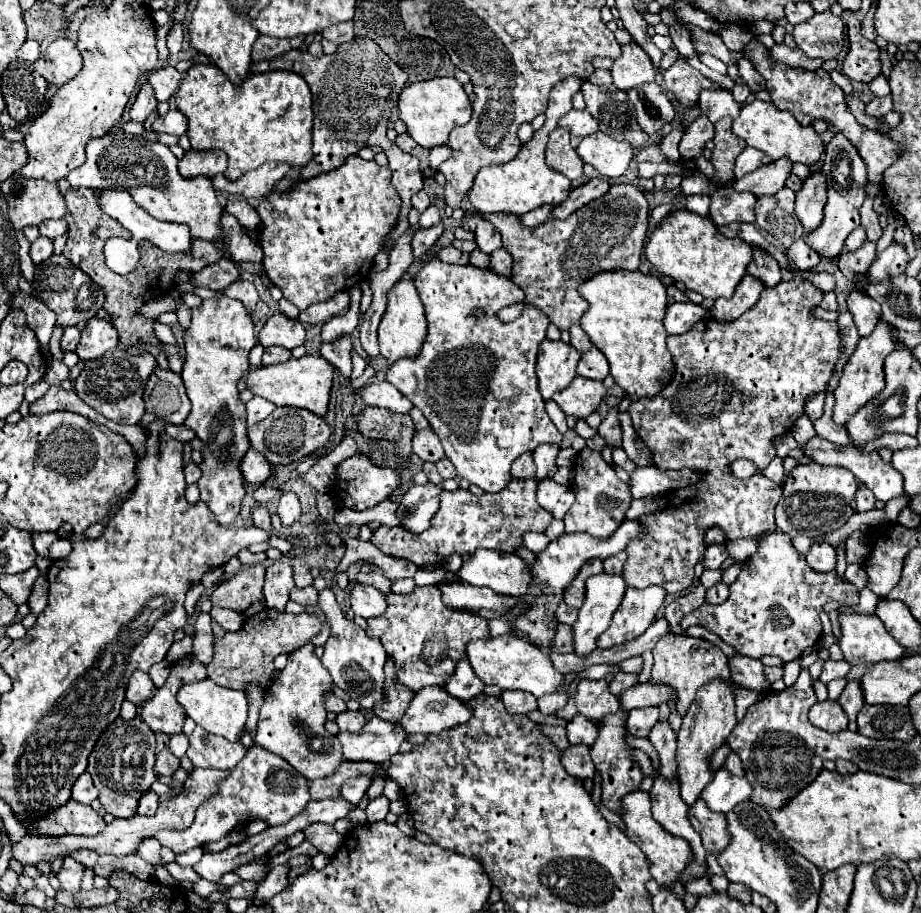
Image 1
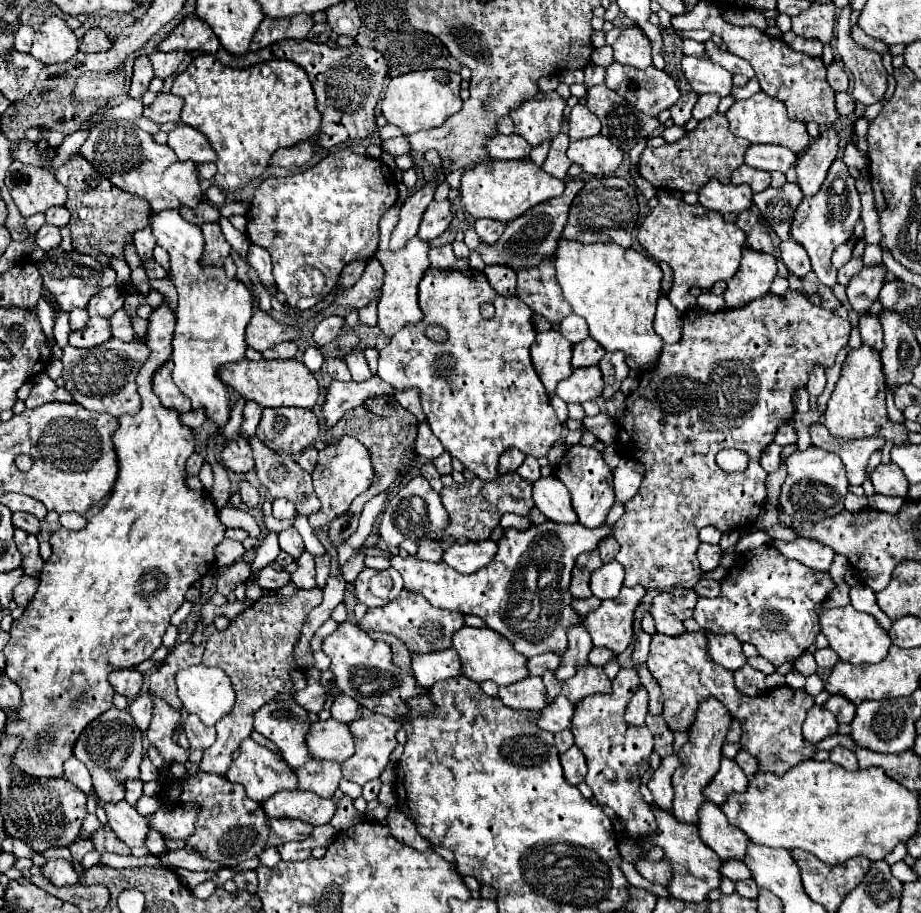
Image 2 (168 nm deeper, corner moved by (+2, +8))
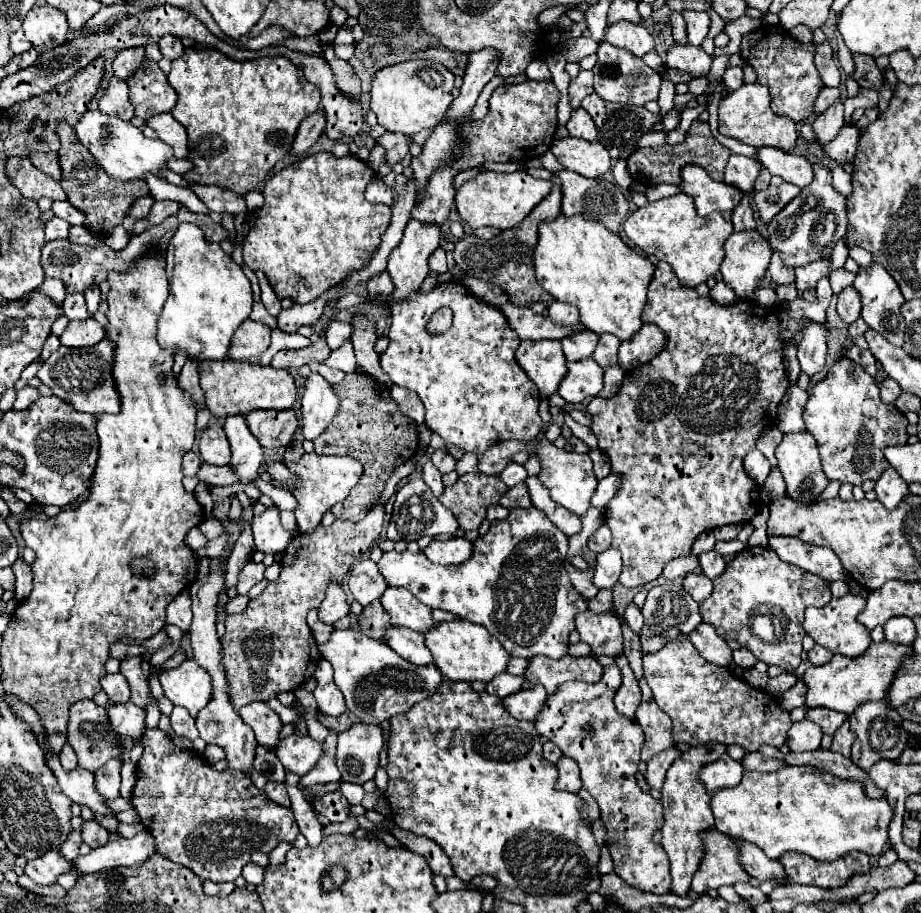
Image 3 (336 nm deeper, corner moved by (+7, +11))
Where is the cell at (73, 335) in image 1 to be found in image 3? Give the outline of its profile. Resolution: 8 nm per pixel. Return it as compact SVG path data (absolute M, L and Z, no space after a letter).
M74 292L74 294L68 294L66 296L66 302L62 304L64 308L64 314L70 318L70 320L86 320L90 314L86 310L86 302L84 302L84 296Z

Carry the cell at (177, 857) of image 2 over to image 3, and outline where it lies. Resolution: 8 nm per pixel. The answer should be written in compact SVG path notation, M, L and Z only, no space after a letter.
M142 830L134 838L120 838L112 840L96 850L92 850L88 856L78 856L72 866L76 868L78 874L92 874L92 872L102 872L108 868L118 868L118 866L136 866L148 860L156 852L152 836Z

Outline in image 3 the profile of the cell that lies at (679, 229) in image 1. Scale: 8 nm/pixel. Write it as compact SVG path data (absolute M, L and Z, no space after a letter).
M676 194L658 202L648 202L624 220L624 232L634 246L646 254L654 254L658 260L668 262L682 286L698 286L714 276L724 258L724 242L734 232L732 224L722 214L700 218L694 208L694 200L688 194Z

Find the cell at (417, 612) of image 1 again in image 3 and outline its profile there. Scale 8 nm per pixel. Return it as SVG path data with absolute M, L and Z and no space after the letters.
M386 588L382 596L382 606L390 614L390 622L394 626L406 626L420 634L436 626L430 608L426 604L420 604L416 596L412 596L404 588Z

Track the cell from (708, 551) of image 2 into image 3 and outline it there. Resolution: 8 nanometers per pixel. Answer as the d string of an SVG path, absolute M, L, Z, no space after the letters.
M714 550L700 554L700 556L698 556L698 560L700 560L700 568L702 568L702 572L704 572L710 580L714 580L716 576L724 574L726 562L724 562L724 558L722 558L720 554L716 554Z

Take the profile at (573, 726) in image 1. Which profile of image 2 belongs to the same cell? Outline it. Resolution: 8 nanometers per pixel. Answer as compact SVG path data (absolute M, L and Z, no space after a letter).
M557 697L553 703L549 703L543 711L541 711L541 719L539 719L539 727L549 731L549 733L559 733L563 729L571 729L571 719L575 713L575 705L569 703L569 699L565 697Z

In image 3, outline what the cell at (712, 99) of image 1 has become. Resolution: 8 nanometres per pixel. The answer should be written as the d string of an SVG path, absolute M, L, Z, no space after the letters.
M672 44L666 50L664 66L684 70L694 76L704 76L710 72L712 56L708 56L702 48L696 48L692 44Z

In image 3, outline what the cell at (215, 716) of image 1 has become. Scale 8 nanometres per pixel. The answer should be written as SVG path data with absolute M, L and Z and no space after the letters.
M186 658L178 668L160 672L160 684L164 696L174 704L186 708L192 716L204 708L212 696L212 684L208 672L192 658Z

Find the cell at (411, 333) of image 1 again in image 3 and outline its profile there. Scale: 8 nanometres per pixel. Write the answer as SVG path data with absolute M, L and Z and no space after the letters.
M410 220L402 242L388 258L388 272L394 280L394 298L406 298L418 292L422 280L428 276L428 256L440 246L440 224L422 224Z

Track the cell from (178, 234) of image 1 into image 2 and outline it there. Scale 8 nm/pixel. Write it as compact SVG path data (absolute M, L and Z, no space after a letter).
M177 209L159 213L149 211L149 221L157 245L171 257L171 279L179 293L173 335L173 381L191 399L193 409L205 409L207 419L213 425L223 427L229 421L229 387L221 383L217 371L227 361L245 359L245 327L253 315L253 295L239 279L229 279L223 269L203 269L199 265L203 233L197 225L185 221Z

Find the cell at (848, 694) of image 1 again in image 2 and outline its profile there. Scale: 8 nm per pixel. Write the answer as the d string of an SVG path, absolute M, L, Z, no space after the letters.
M831 695L829 701L825 703L825 709L835 713L839 723L851 723L855 715L855 705L849 703L847 699L841 699L841 695Z

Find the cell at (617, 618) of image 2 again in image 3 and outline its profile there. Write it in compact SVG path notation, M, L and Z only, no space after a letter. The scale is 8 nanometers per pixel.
M582 612L576 616L576 632L580 640L592 648L592 656L620 656L622 654L622 632L620 620L608 614Z

